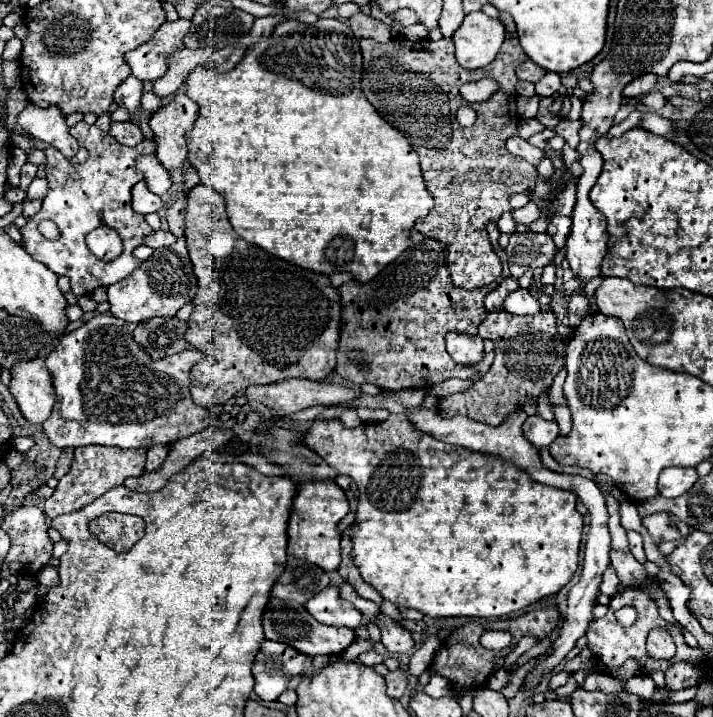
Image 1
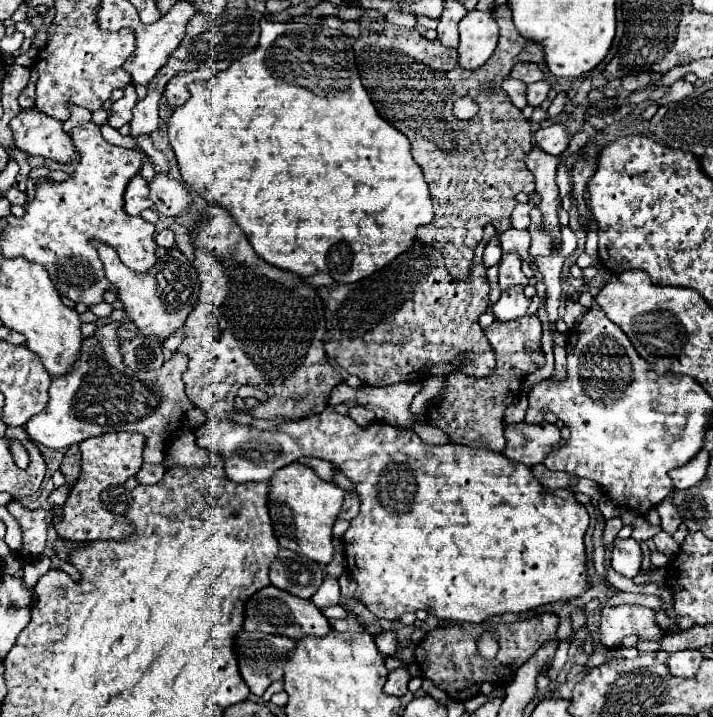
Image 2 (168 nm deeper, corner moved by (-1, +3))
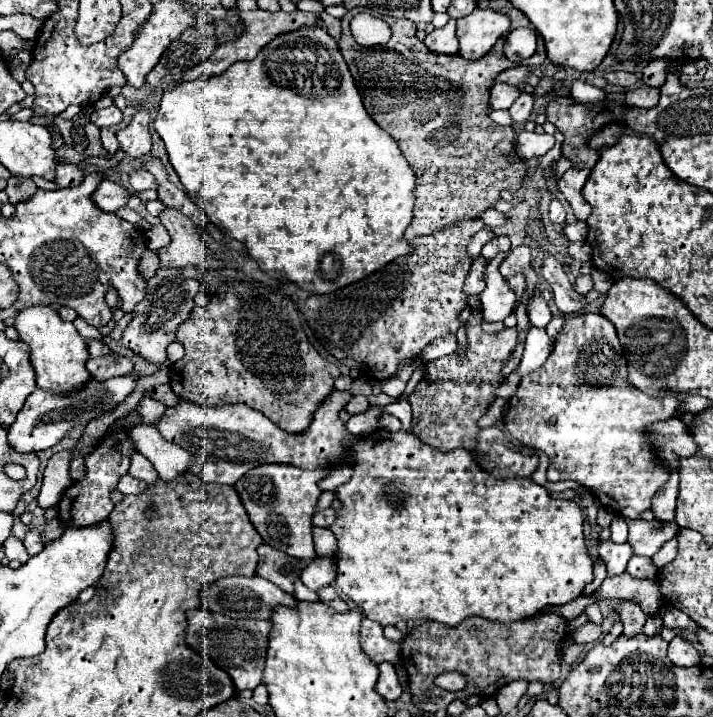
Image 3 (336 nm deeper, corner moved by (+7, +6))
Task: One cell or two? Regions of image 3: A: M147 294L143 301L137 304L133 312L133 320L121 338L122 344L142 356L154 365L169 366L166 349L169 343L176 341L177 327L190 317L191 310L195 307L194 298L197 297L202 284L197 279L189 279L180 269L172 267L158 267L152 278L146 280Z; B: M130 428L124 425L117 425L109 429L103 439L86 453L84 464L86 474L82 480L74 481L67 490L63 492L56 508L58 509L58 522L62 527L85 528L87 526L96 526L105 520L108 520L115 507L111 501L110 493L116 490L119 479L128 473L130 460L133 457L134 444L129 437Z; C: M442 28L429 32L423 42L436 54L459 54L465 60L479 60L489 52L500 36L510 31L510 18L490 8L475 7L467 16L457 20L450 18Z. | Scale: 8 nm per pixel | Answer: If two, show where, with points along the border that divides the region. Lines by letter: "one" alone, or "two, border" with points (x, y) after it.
A: one
B: one
C: two, border (456, 20), (455, 35), (459, 45), (458, 53)

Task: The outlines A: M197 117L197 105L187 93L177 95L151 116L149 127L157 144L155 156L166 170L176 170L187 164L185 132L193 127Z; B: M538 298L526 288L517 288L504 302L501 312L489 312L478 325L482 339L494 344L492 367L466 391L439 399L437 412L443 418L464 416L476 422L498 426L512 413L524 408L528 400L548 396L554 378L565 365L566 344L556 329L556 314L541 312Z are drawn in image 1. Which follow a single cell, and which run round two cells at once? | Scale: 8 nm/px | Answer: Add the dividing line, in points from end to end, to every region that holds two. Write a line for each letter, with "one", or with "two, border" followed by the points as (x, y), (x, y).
A: one
B: two, border (503, 309), (524, 316), (540, 311)

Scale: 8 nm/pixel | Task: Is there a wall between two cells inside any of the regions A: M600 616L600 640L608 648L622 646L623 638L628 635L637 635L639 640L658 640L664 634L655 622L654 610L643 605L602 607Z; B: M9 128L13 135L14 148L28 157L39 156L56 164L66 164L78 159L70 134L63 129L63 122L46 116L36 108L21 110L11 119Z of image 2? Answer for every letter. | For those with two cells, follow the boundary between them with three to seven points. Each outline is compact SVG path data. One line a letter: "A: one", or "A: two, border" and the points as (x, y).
A: one
B: one

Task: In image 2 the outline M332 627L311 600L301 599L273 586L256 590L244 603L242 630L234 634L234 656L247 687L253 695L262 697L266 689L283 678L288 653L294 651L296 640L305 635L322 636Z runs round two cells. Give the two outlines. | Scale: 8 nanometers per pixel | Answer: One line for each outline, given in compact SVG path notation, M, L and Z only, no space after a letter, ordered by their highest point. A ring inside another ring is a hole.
M272 584L256 590L244 603L244 631L261 631L261 633L286 635L298 640L305 635L322 636L332 631L332 627L321 611L311 600L301 599L273 586Z
M238 630L234 634L234 656L237 658L238 668L247 687L253 695L262 697L266 689L274 682L283 678L288 653L294 651L296 640L286 635L267 634L261 631Z

